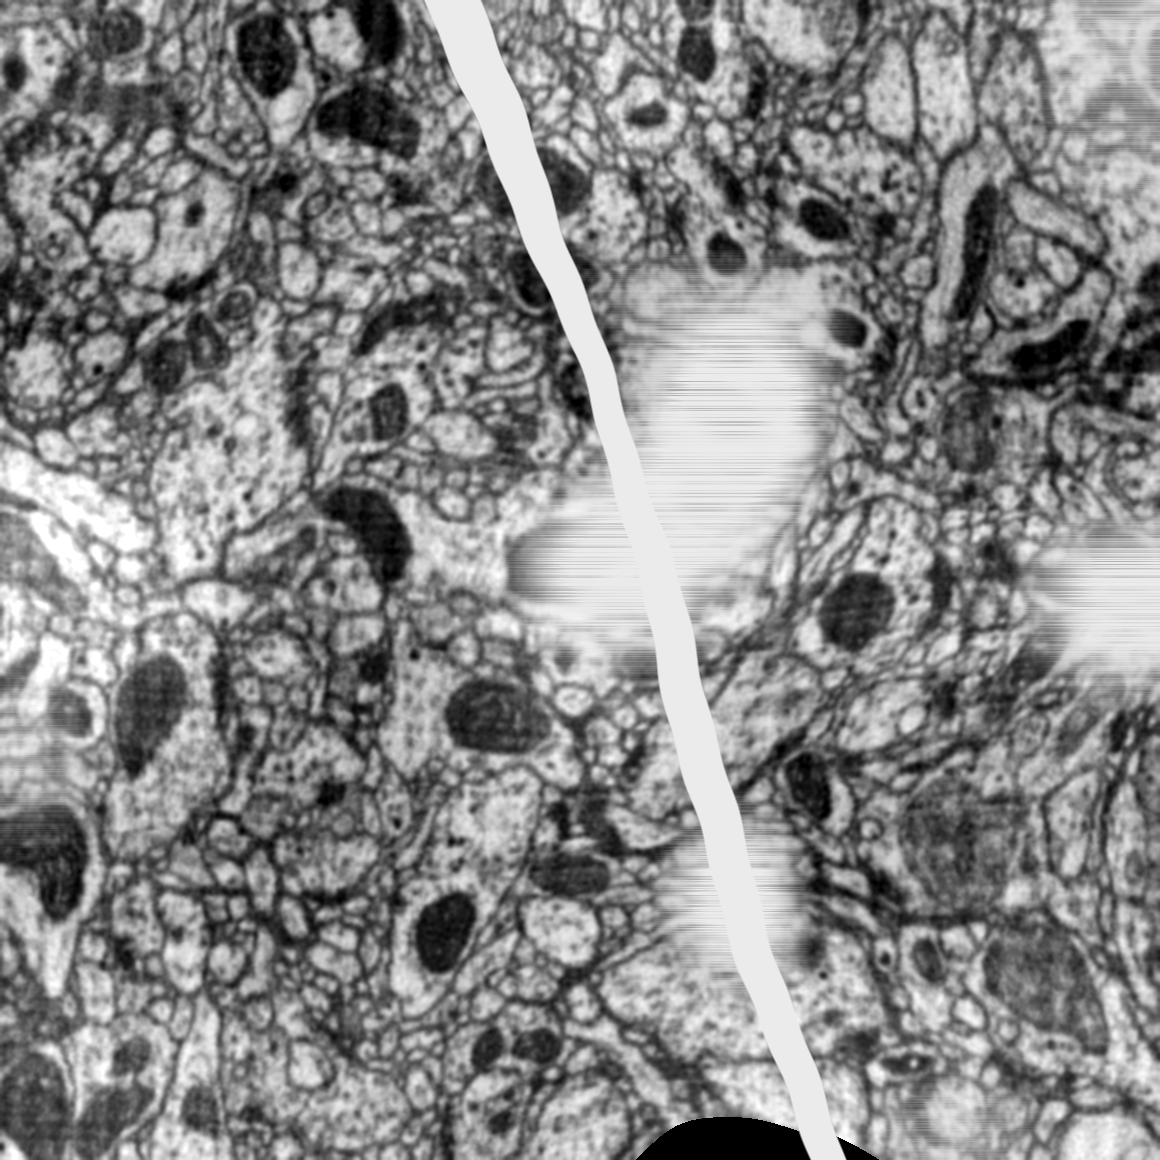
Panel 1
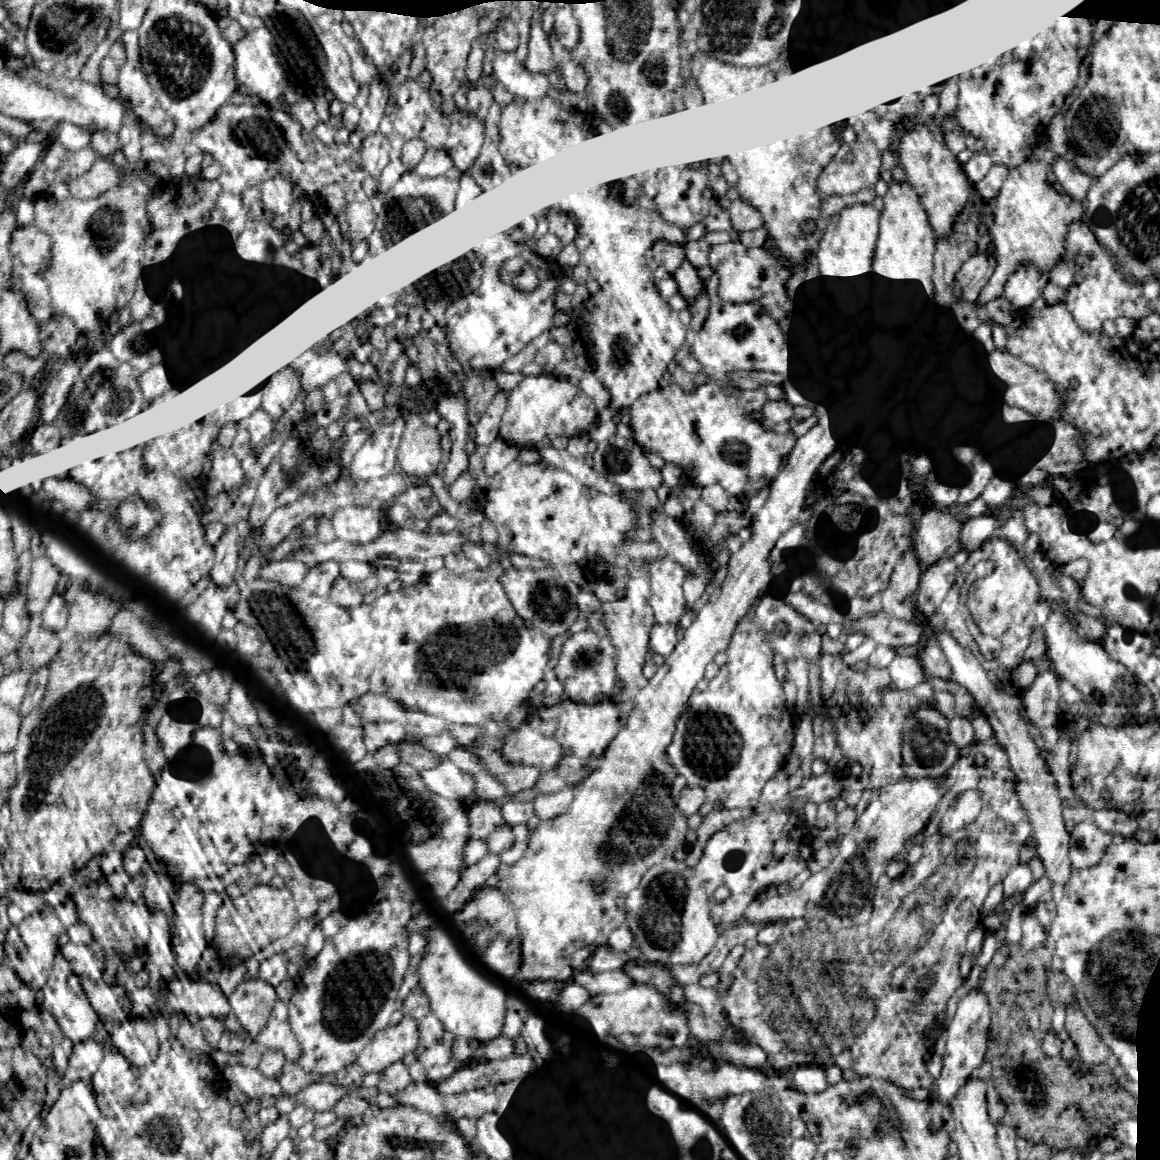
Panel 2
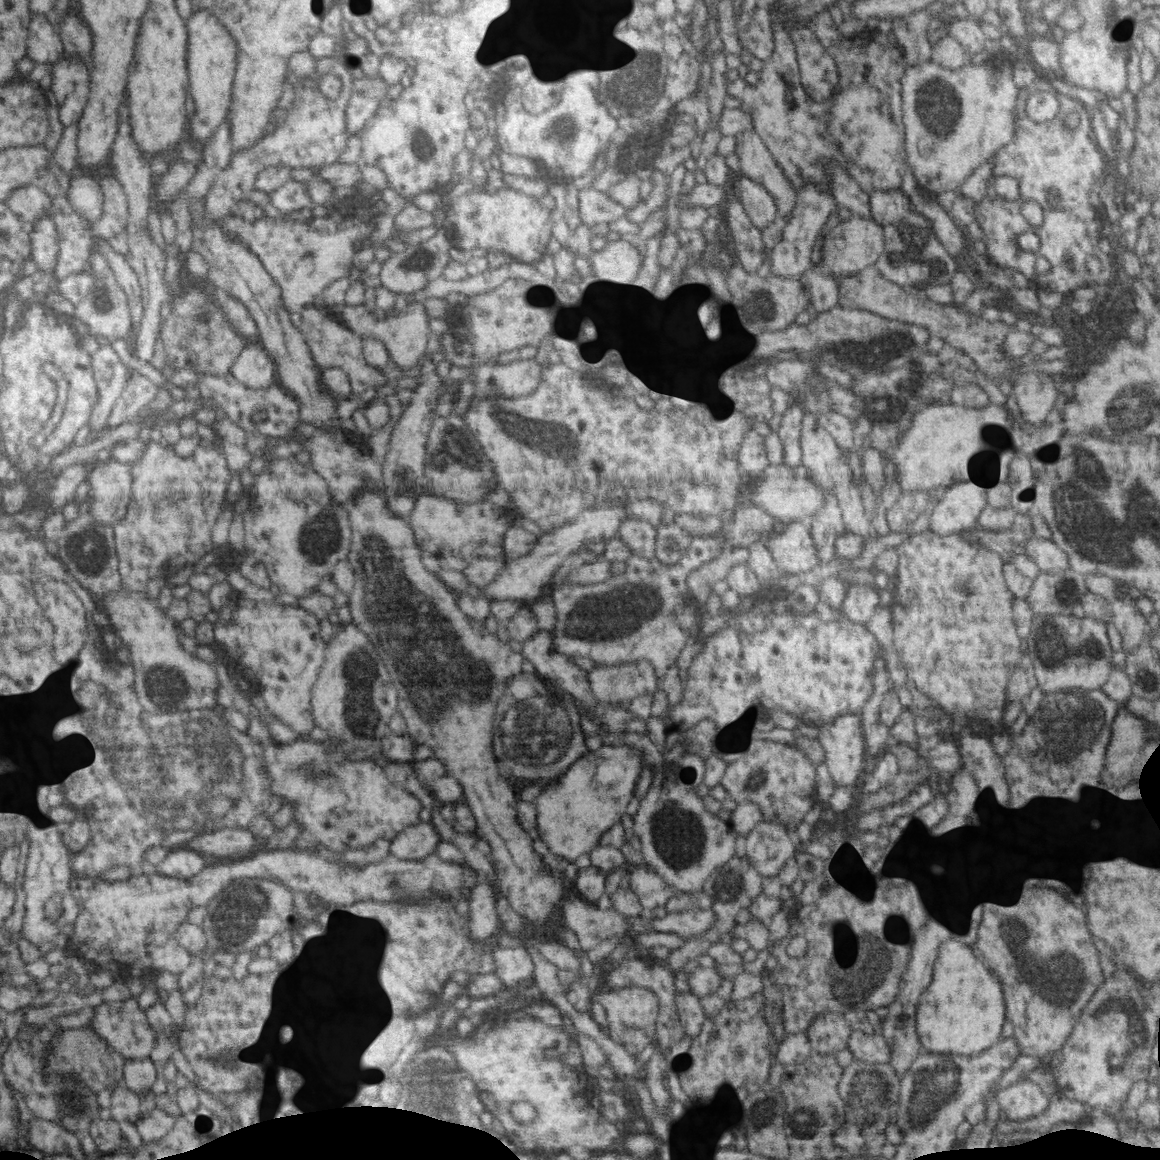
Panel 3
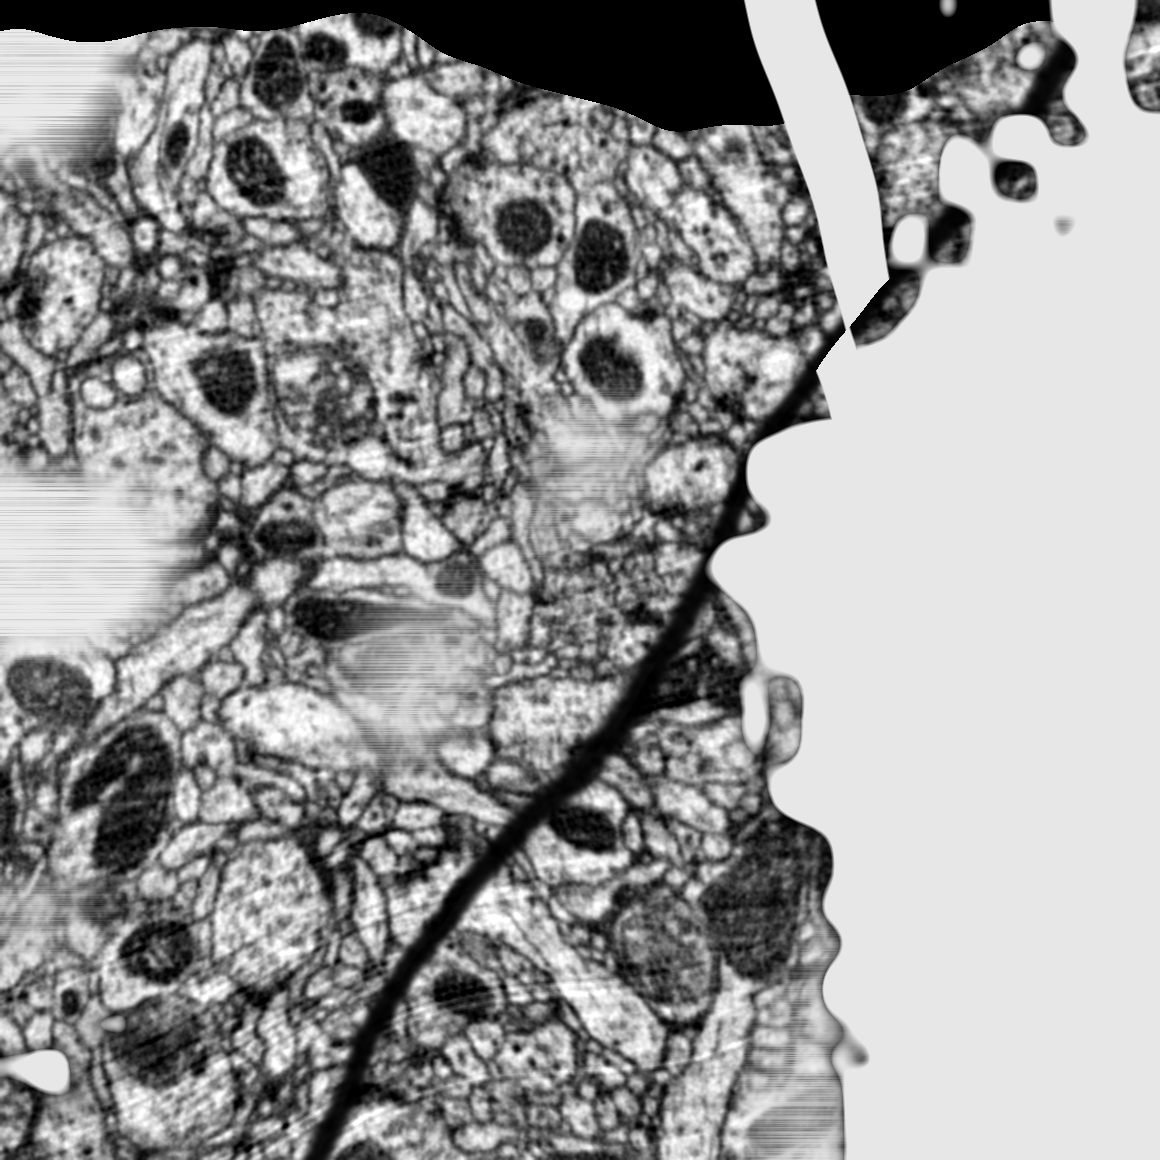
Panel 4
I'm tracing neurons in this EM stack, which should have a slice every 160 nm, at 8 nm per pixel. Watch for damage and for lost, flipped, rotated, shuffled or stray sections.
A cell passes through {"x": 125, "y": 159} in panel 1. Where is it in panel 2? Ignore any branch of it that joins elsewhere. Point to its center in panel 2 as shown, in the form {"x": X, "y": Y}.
{"x": 20, "y": 164}

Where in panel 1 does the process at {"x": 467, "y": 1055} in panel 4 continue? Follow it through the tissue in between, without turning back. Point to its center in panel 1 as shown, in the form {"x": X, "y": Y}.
{"x": 336, "y": 933}

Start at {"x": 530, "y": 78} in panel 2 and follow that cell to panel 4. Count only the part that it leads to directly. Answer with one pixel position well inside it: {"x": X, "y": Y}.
{"x": 708, "y": 230}

